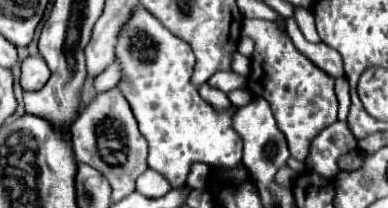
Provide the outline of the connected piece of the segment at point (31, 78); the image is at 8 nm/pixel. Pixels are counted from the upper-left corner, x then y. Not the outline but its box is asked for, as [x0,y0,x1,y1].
[20,56,50,90]

